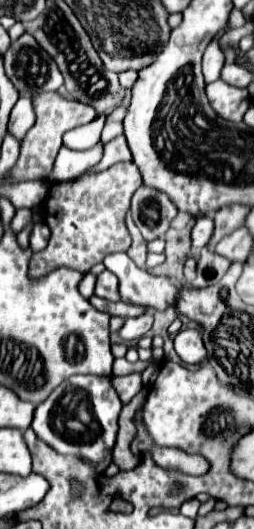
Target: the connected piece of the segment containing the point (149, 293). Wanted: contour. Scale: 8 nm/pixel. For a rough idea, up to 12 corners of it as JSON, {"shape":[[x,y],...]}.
{"shape":[[126,253],[104,259],[120,281],[122,301],[164,311],[180,287],[150,275]]}

